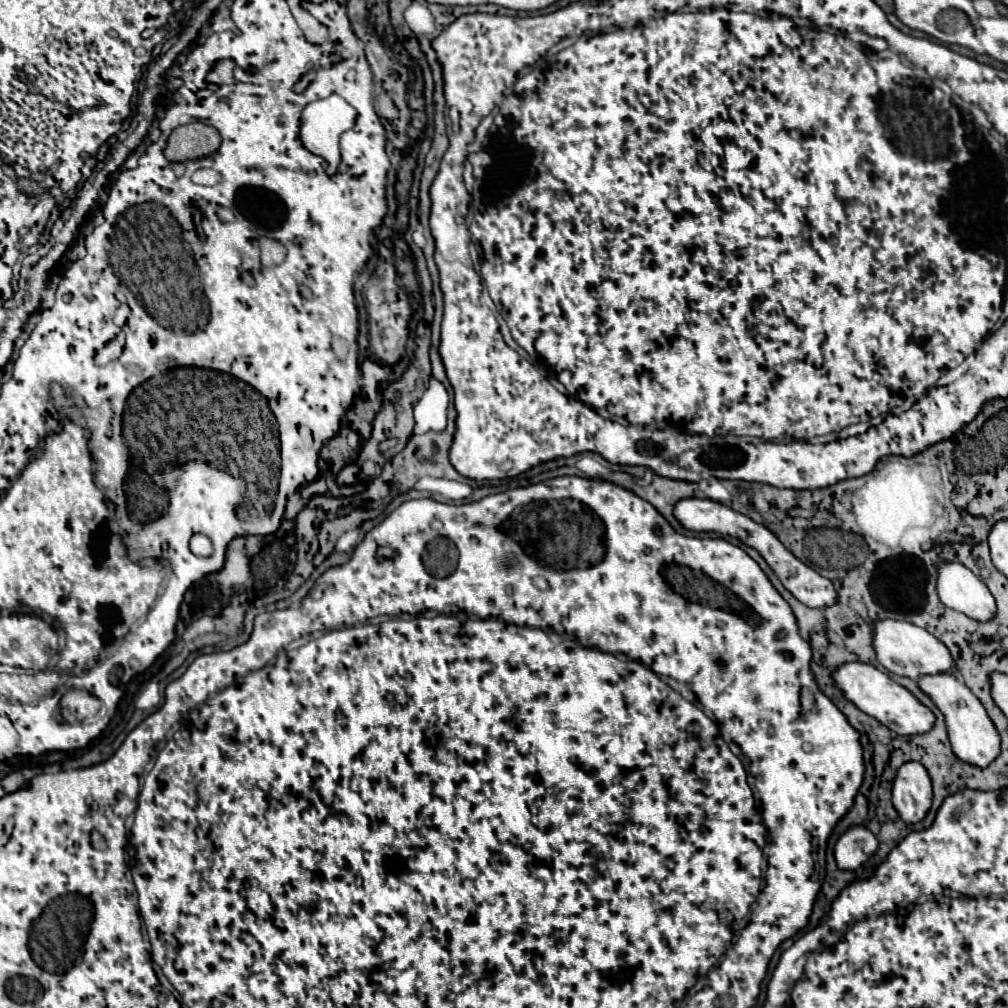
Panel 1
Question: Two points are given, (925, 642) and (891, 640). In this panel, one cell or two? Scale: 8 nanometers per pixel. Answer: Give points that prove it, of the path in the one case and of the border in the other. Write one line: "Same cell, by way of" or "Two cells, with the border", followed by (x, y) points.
Same cell, by way of (906, 649)

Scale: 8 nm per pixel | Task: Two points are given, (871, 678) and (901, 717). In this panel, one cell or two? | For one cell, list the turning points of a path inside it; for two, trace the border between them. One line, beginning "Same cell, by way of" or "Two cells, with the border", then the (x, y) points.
Same cell, by way of (882, 698)

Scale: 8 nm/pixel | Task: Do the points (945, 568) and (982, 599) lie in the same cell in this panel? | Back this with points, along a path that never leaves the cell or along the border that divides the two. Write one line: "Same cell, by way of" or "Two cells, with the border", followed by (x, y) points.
Same cell, by way of (962, 583)

